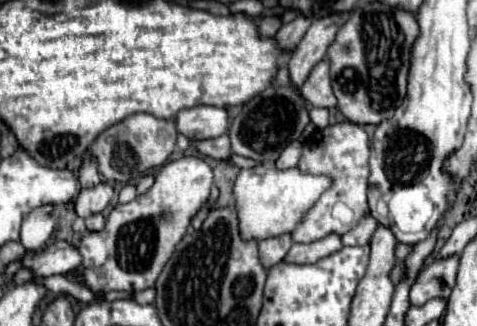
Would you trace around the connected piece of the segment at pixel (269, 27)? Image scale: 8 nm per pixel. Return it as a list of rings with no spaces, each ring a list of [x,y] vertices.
[[[264,16],[264,18],[260,18],[258,32],[262,36],[274,36],[280,26],[282,26],[282,18],[280,16]]]

